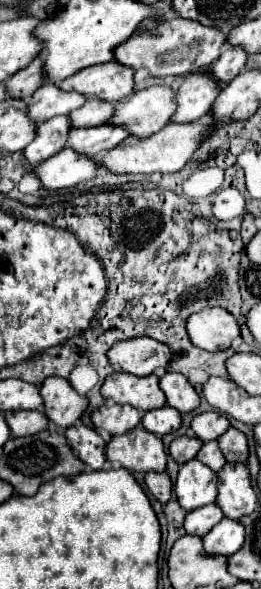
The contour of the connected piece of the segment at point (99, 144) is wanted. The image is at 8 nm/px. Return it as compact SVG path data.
M100 125L92 129L70 129L66 147L86 157L98 157L100 153L116 147L126 137L128 133L114 125Z

